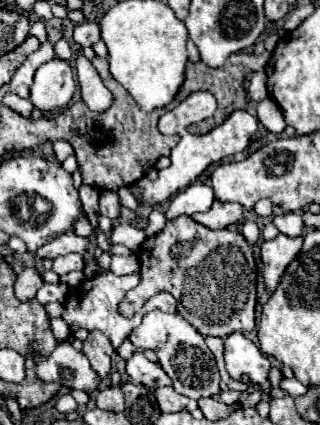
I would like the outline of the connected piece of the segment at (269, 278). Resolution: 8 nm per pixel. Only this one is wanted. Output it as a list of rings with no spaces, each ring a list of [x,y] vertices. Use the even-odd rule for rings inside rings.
[[[278,234],[274,240],[262,242],[260,258],[262,258],[264,284],[268,292],[276,290],[280,276],[284,274],[286,266],[296,258],[300,248],[302,248],[302,238],[288,238],[284,234]]]

